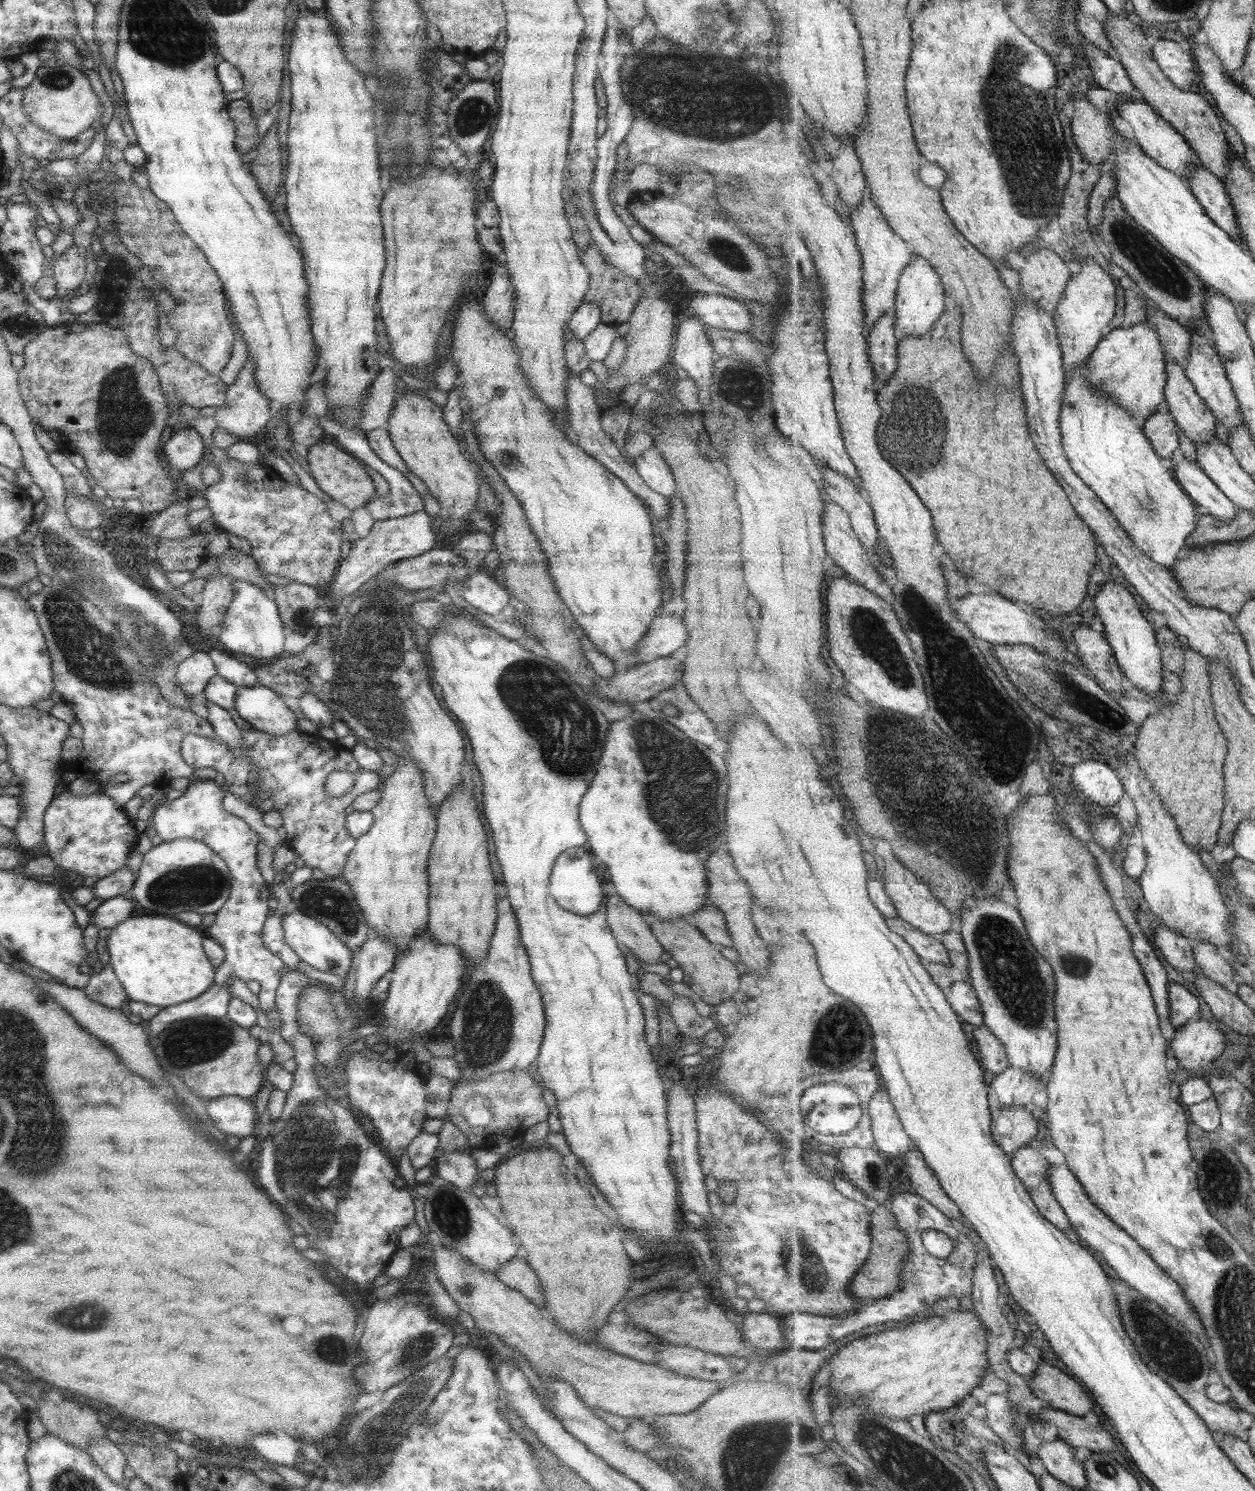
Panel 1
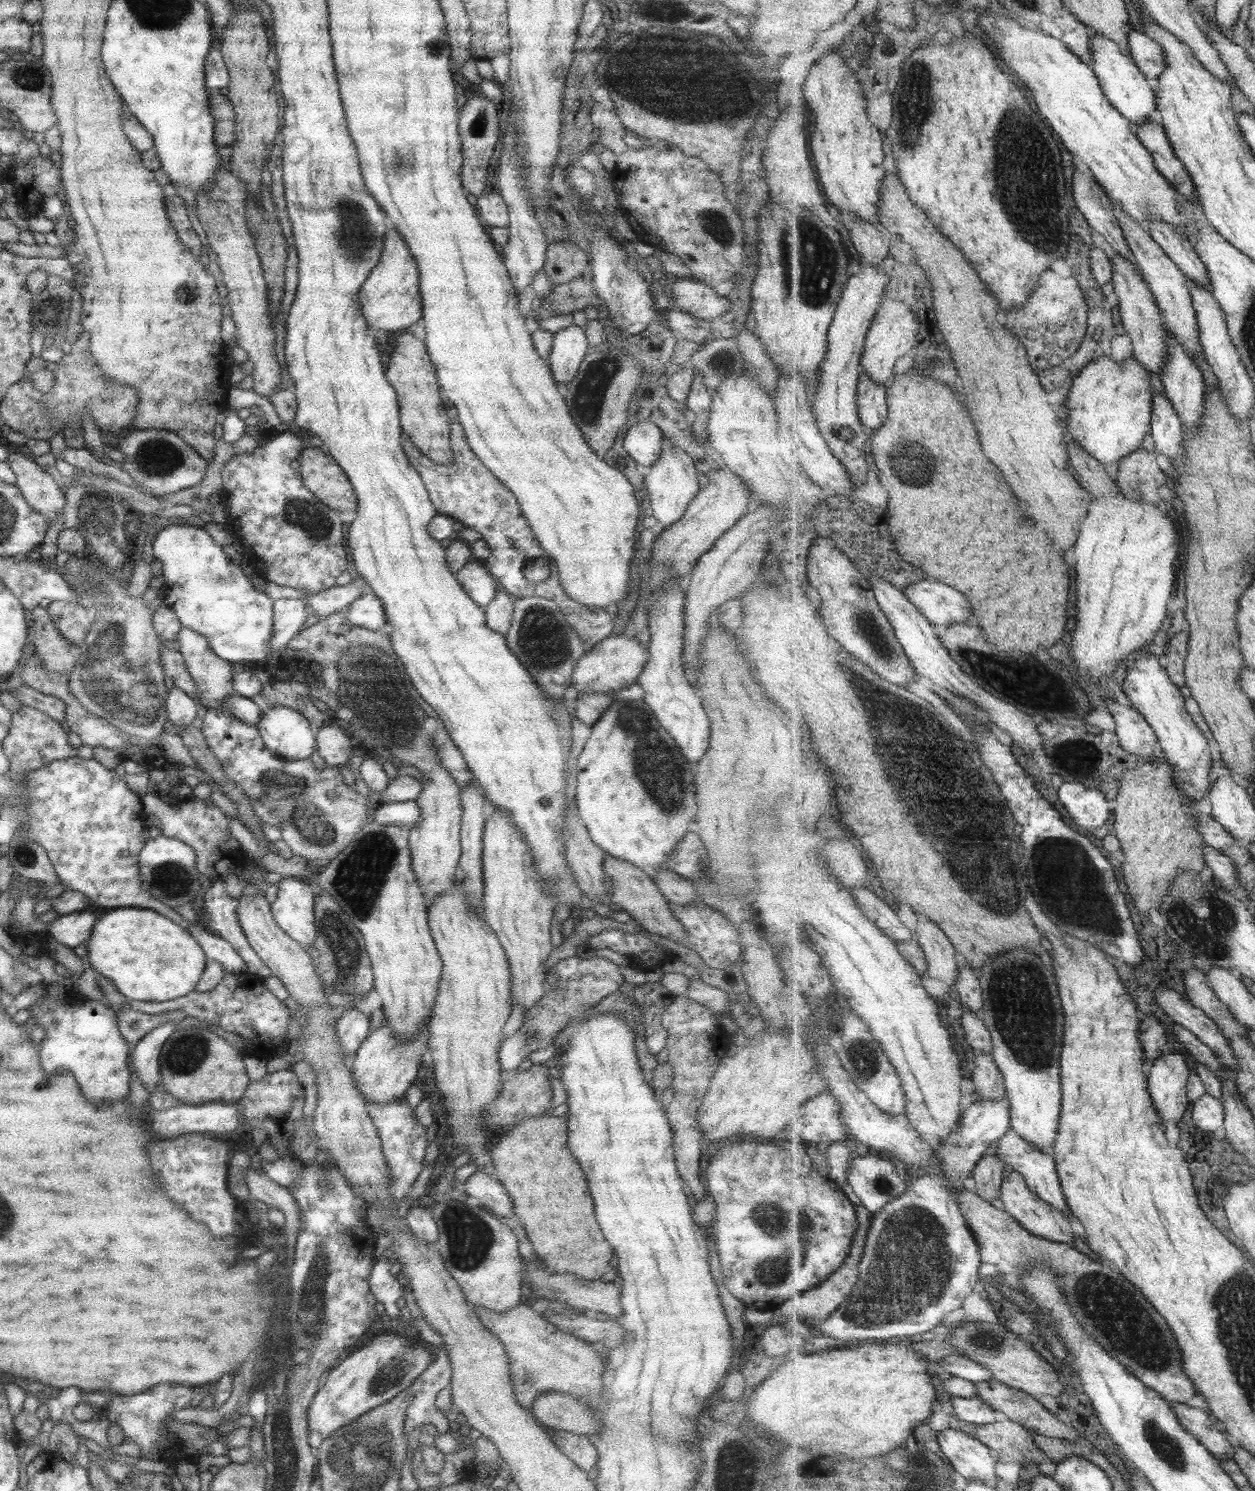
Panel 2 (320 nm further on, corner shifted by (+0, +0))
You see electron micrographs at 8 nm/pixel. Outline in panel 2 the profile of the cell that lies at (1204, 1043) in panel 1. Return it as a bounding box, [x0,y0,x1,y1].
[1148,1048,1192,1126]

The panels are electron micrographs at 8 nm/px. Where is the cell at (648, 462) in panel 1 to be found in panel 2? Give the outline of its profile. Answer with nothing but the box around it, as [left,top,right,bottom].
[622,422,666,471]

